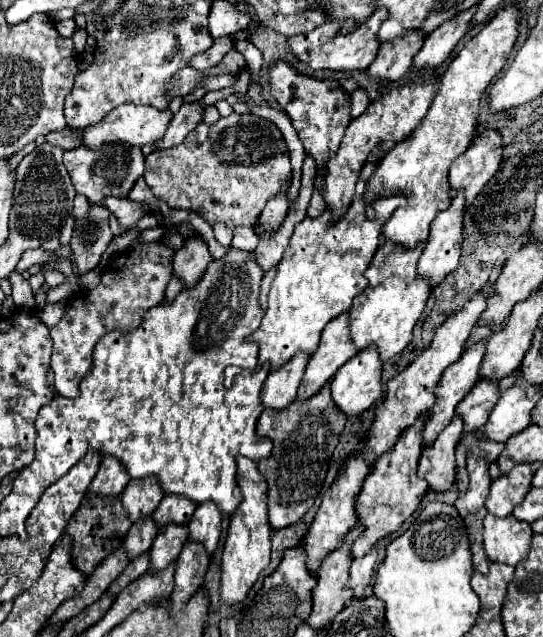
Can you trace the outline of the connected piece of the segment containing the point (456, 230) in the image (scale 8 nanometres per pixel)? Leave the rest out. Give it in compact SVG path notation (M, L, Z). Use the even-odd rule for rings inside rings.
M456 192L450 206L436 216L430 230L430 240L418 260L418 276L436 288L460 260L462 248L462 212L464 194Z

